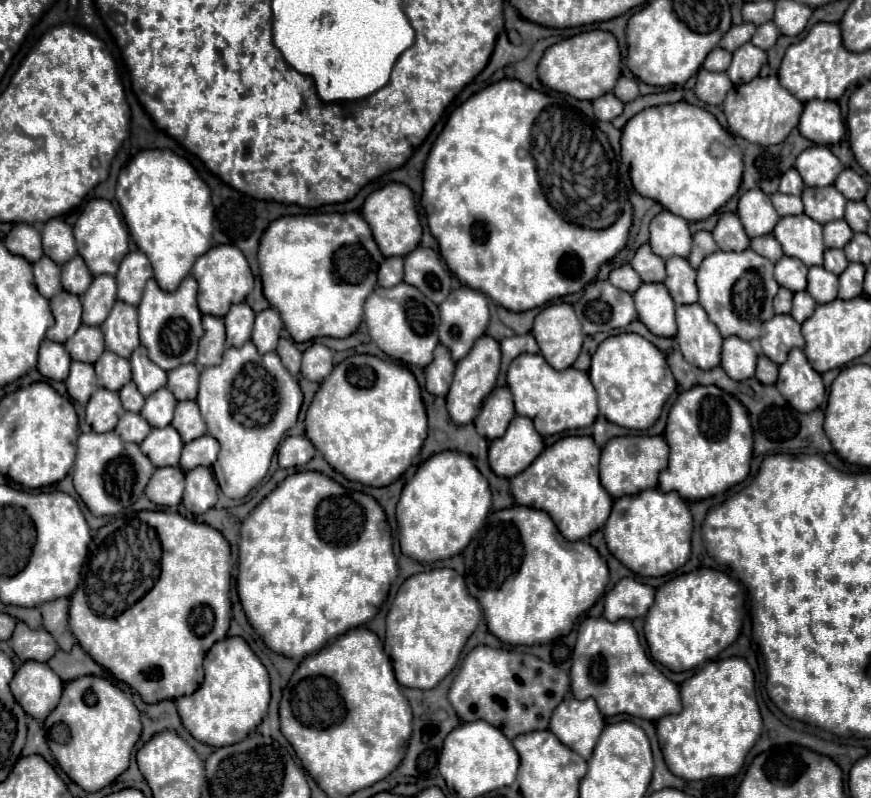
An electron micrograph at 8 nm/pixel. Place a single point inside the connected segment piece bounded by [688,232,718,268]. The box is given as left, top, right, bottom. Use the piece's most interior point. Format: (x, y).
(704, 244)

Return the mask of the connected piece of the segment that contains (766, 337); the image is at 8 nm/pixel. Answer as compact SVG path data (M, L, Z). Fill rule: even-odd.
M778 314L762 324L760 334L762 354L774 364L782 364L792 348L804 348L800 324L790 314Z

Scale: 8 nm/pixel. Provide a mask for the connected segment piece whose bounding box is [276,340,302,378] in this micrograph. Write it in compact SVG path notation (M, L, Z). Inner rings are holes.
M280 340L276 352L282 358L282 364L286 366L286 370L296 378L300 374L300 358L302 358L298 348L290 340Z

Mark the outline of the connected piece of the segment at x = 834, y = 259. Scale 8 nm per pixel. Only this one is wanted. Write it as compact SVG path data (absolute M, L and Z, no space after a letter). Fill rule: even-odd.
M838 248L826 250L826 254L824 254L824 268L826 270L840 276L842 270L846 270L846 266L848 266L848 260L844 256L844 250L838 250Z

